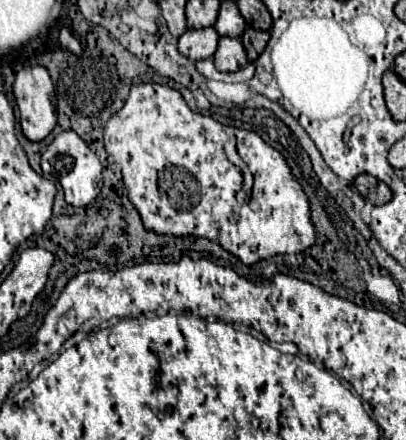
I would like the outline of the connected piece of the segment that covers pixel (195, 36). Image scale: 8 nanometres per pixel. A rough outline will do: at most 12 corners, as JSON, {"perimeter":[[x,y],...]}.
{"perimeter":[[212,26],[186,30],[178,50],[190,60],[214,56],[220,34]]}

